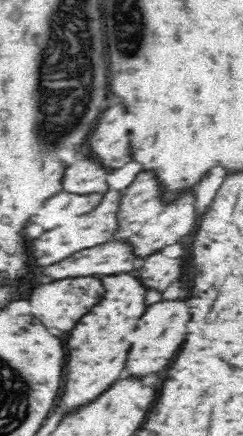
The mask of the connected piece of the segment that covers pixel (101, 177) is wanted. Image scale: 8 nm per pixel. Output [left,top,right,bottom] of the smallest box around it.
[63,158,109,194]

